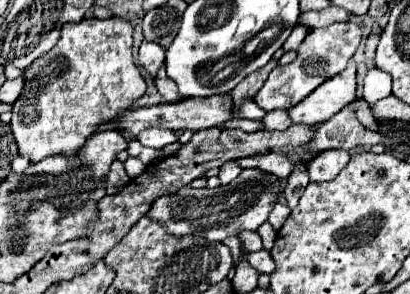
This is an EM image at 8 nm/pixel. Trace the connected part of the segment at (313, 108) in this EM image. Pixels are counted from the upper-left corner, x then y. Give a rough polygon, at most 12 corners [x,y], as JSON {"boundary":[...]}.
{"boundary":[[355,61],[289,109],[317,125],[355,101]]}

